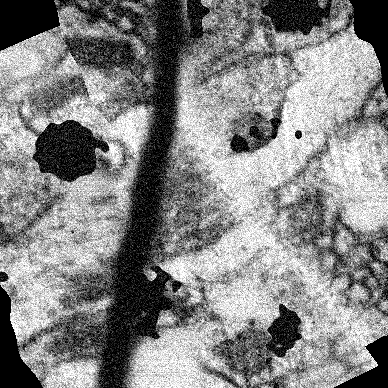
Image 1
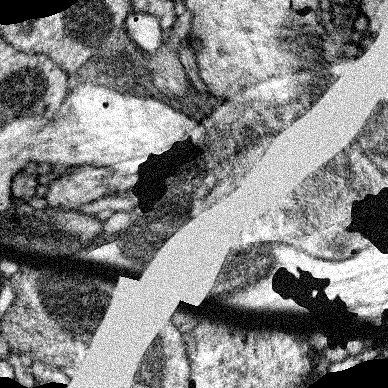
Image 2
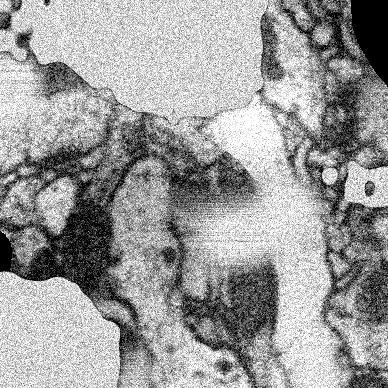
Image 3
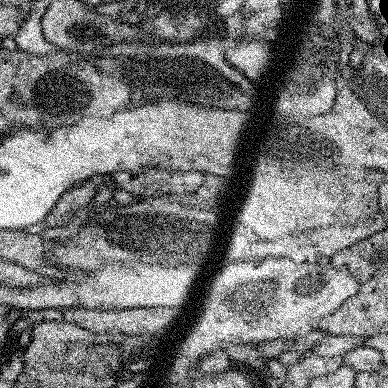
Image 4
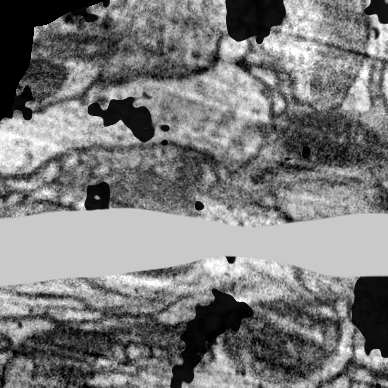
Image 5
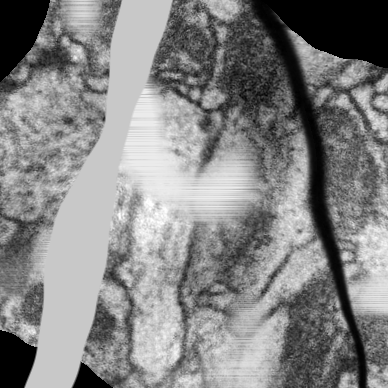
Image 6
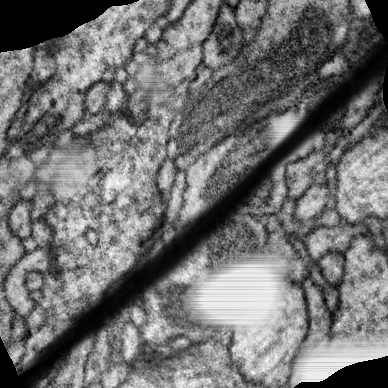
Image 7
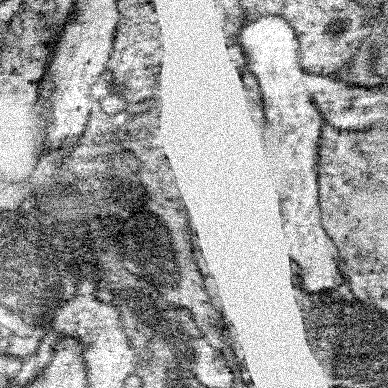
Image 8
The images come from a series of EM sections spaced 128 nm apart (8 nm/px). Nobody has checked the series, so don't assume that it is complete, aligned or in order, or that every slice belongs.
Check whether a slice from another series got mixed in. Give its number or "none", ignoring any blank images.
7

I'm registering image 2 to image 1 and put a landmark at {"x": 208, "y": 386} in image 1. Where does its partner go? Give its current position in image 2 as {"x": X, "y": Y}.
{"x": 182, "y": 372}

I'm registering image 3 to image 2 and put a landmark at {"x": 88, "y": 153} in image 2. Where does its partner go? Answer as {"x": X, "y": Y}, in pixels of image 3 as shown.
{"x": 164, "y": 274}

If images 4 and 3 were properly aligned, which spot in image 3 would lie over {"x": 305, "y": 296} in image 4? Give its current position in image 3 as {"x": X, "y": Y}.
{"x": 276, "y": 39}

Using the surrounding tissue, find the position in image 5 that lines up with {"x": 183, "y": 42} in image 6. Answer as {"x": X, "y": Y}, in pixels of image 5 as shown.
{"x": 322, "y": 74}

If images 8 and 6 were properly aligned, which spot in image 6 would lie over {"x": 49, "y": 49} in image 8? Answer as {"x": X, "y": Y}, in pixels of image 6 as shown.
{"x": 296, "y": 373}

